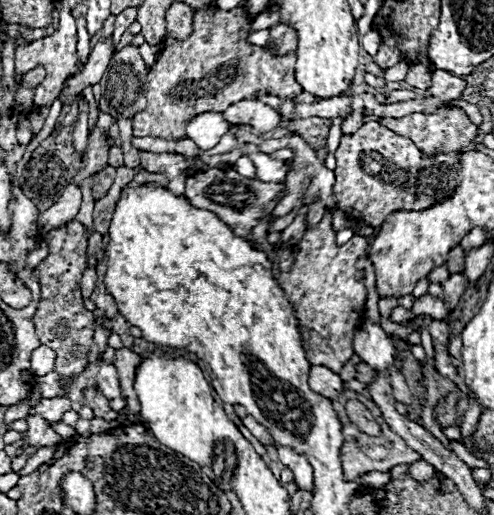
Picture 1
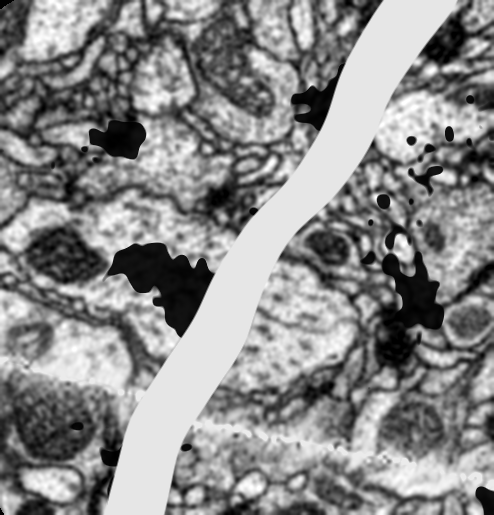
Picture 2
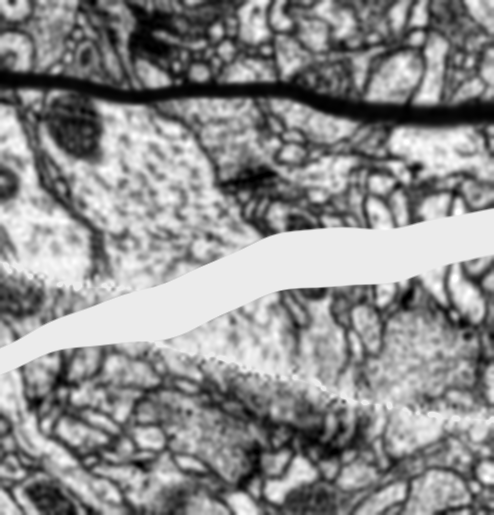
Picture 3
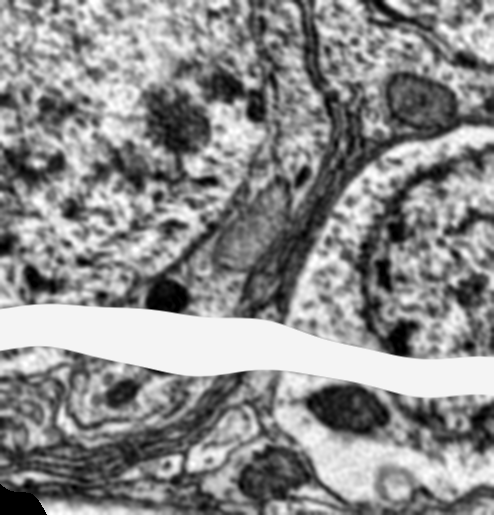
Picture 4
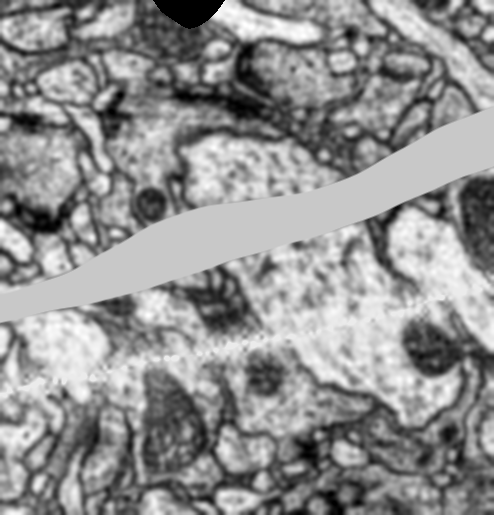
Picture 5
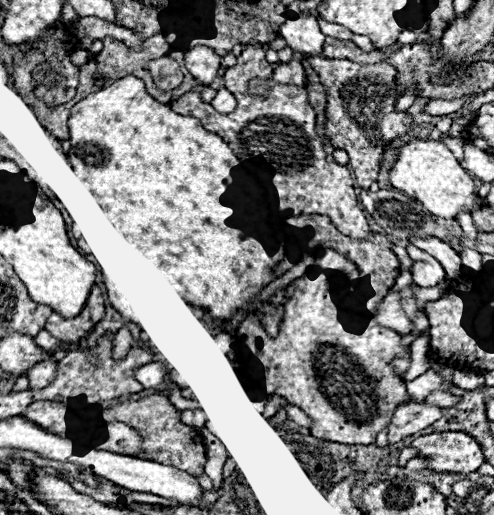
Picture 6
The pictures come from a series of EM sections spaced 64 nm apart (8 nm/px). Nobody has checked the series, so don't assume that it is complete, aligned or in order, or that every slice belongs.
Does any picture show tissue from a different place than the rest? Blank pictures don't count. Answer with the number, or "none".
4

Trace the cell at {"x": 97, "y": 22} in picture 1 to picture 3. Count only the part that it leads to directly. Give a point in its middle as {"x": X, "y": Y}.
{"x": 488, "y": 473}

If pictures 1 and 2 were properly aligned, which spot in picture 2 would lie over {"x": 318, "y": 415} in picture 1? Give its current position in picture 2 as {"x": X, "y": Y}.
{"x": 51, "y": 223}

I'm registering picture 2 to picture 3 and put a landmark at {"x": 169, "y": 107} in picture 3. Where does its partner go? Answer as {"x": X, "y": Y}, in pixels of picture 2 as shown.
{"x": 119, "y": 179}

